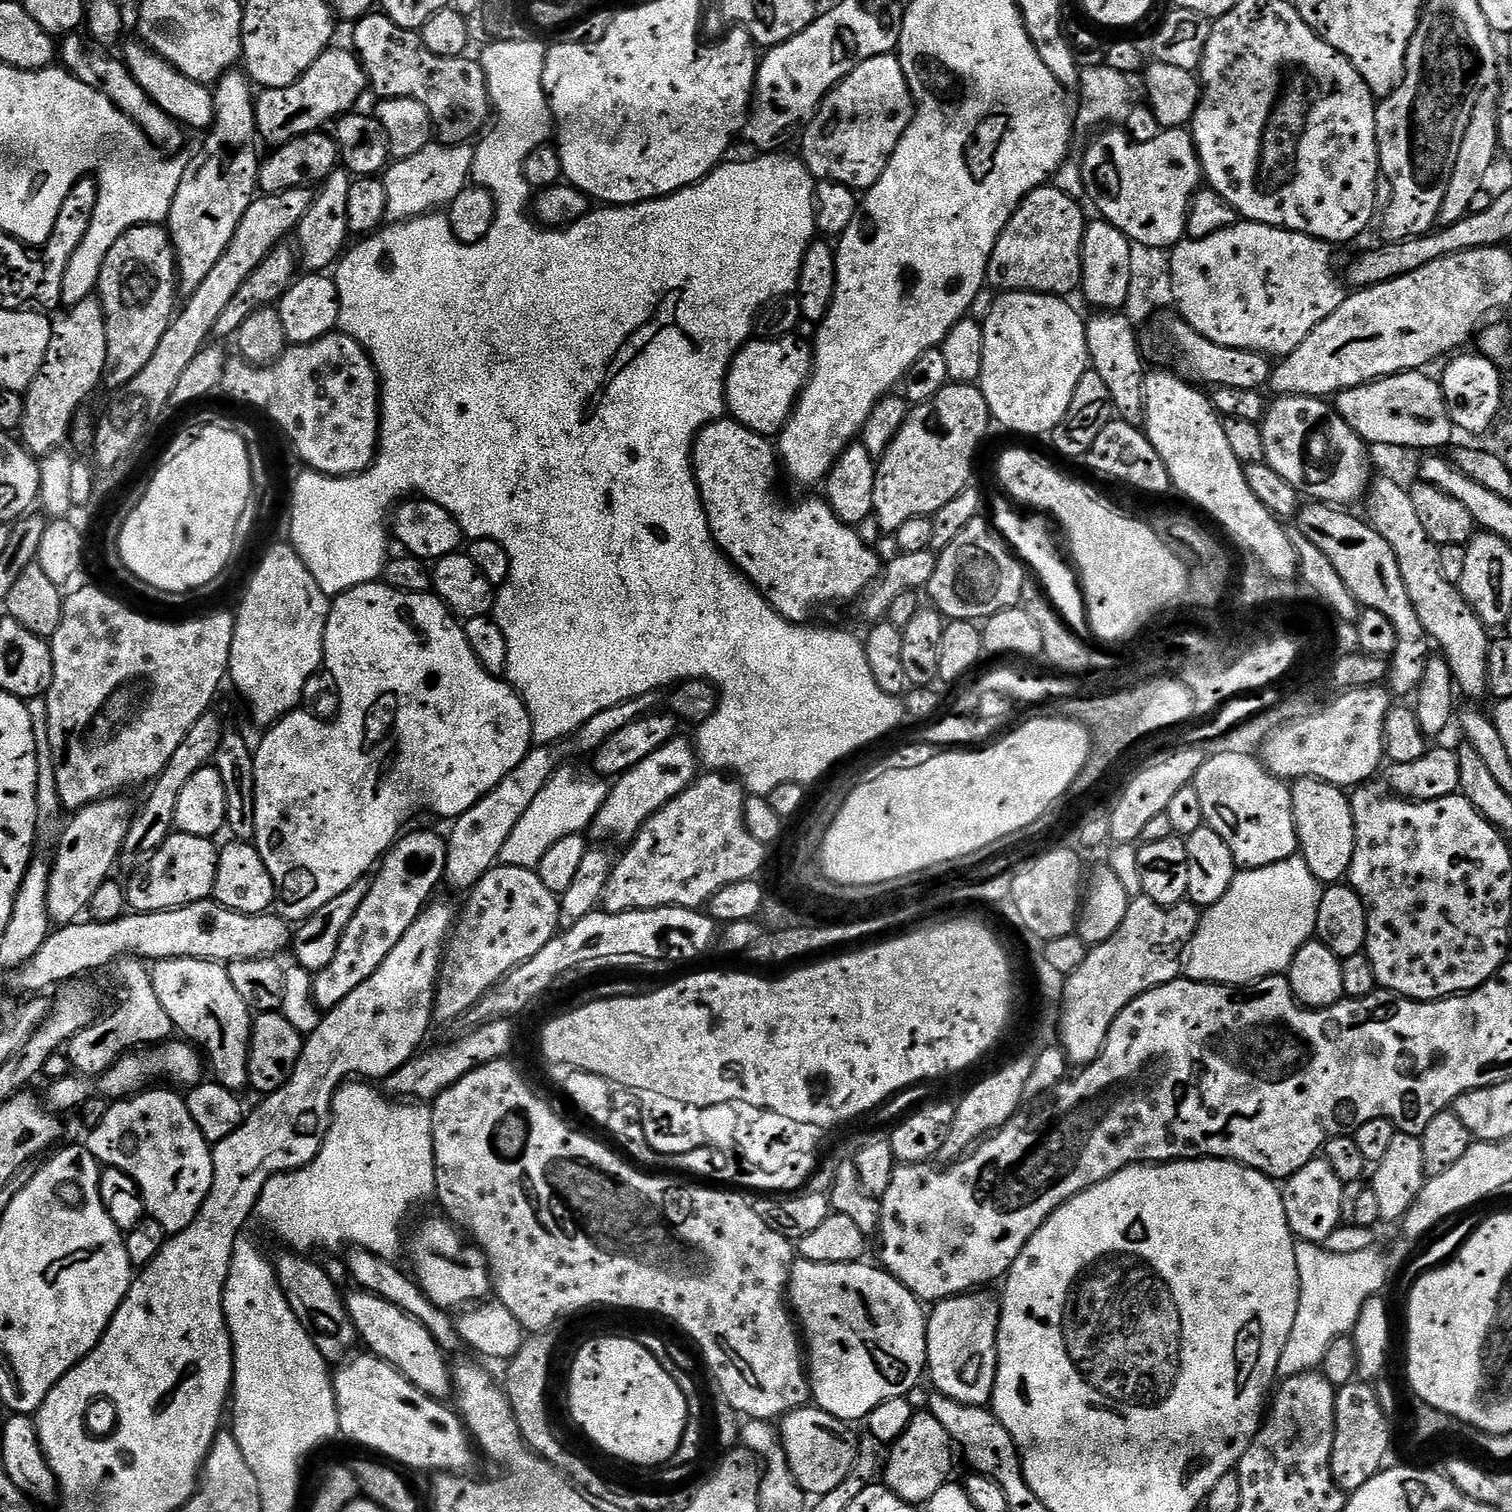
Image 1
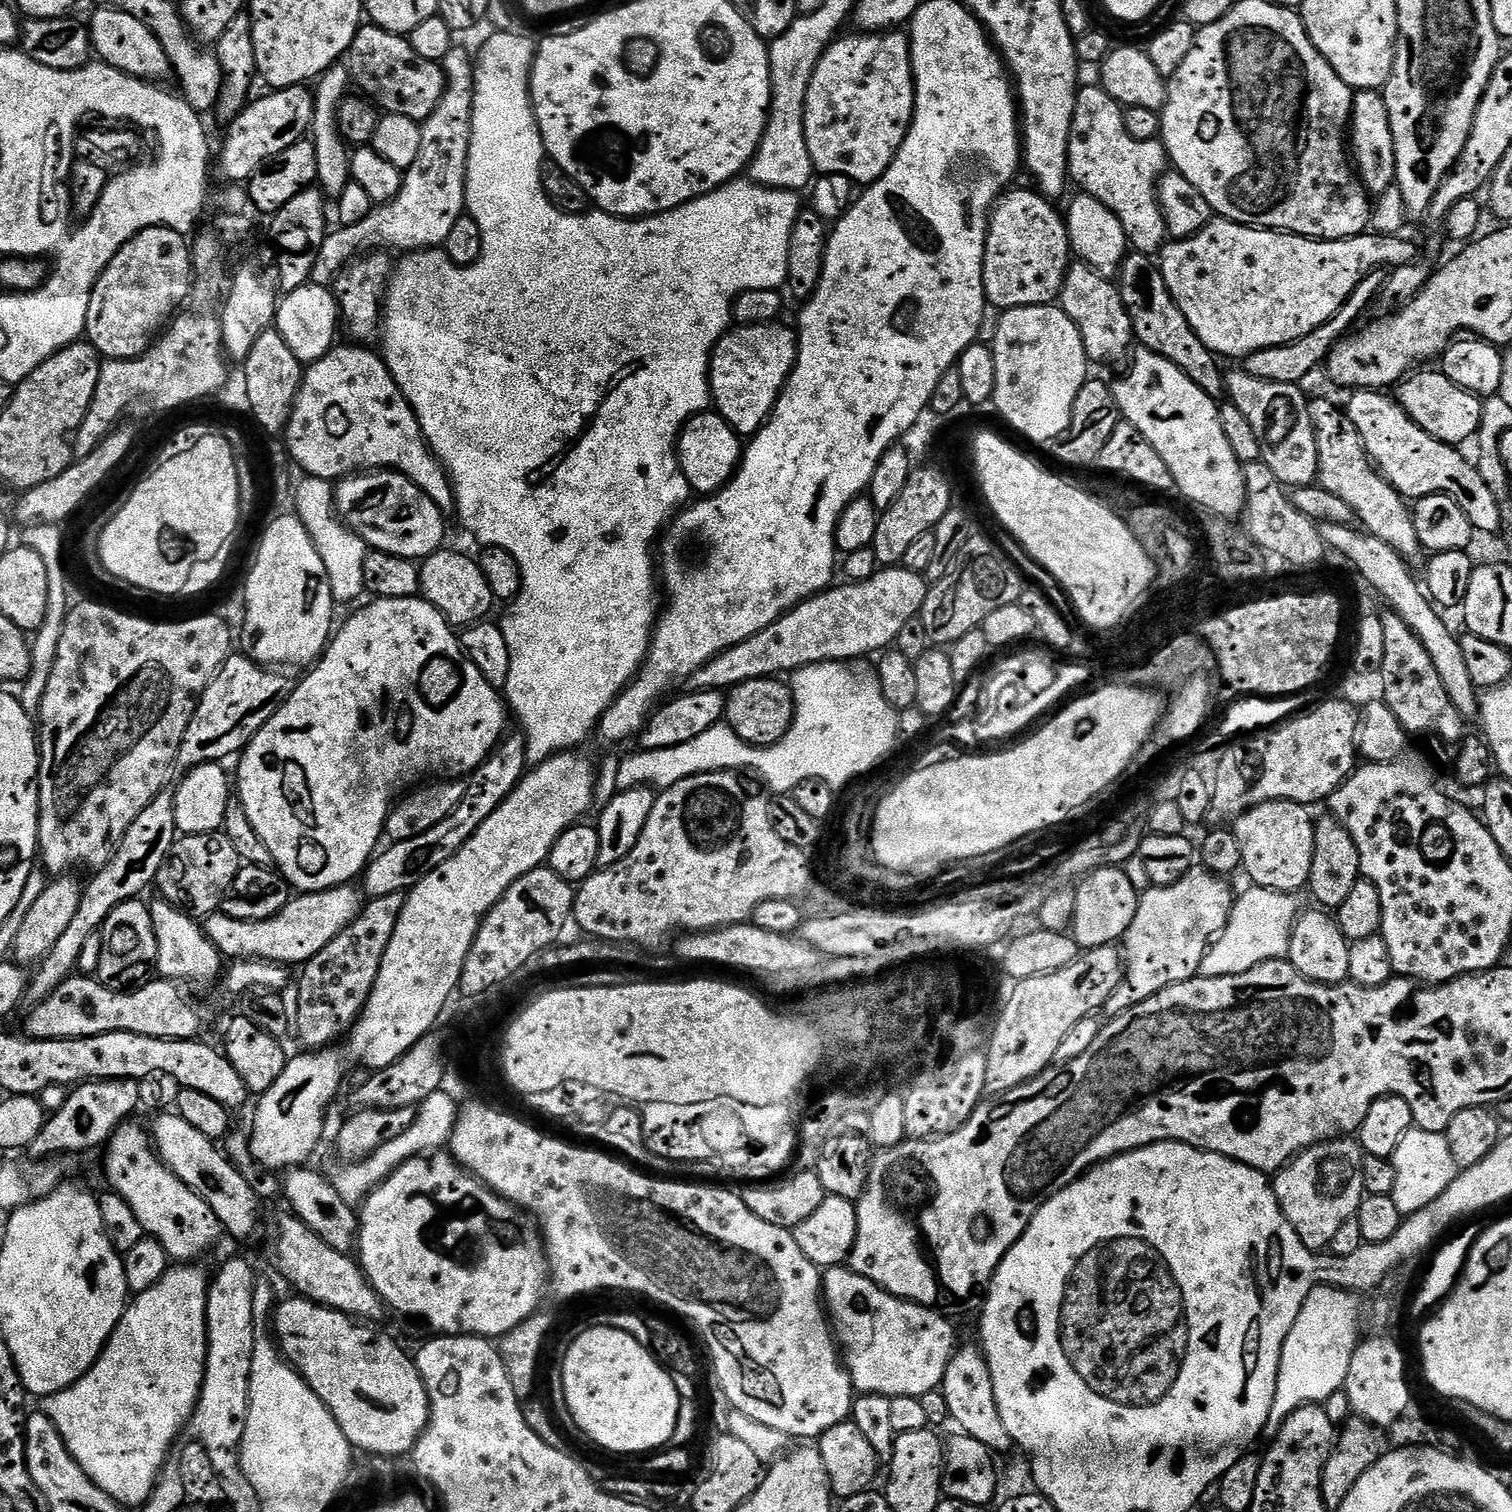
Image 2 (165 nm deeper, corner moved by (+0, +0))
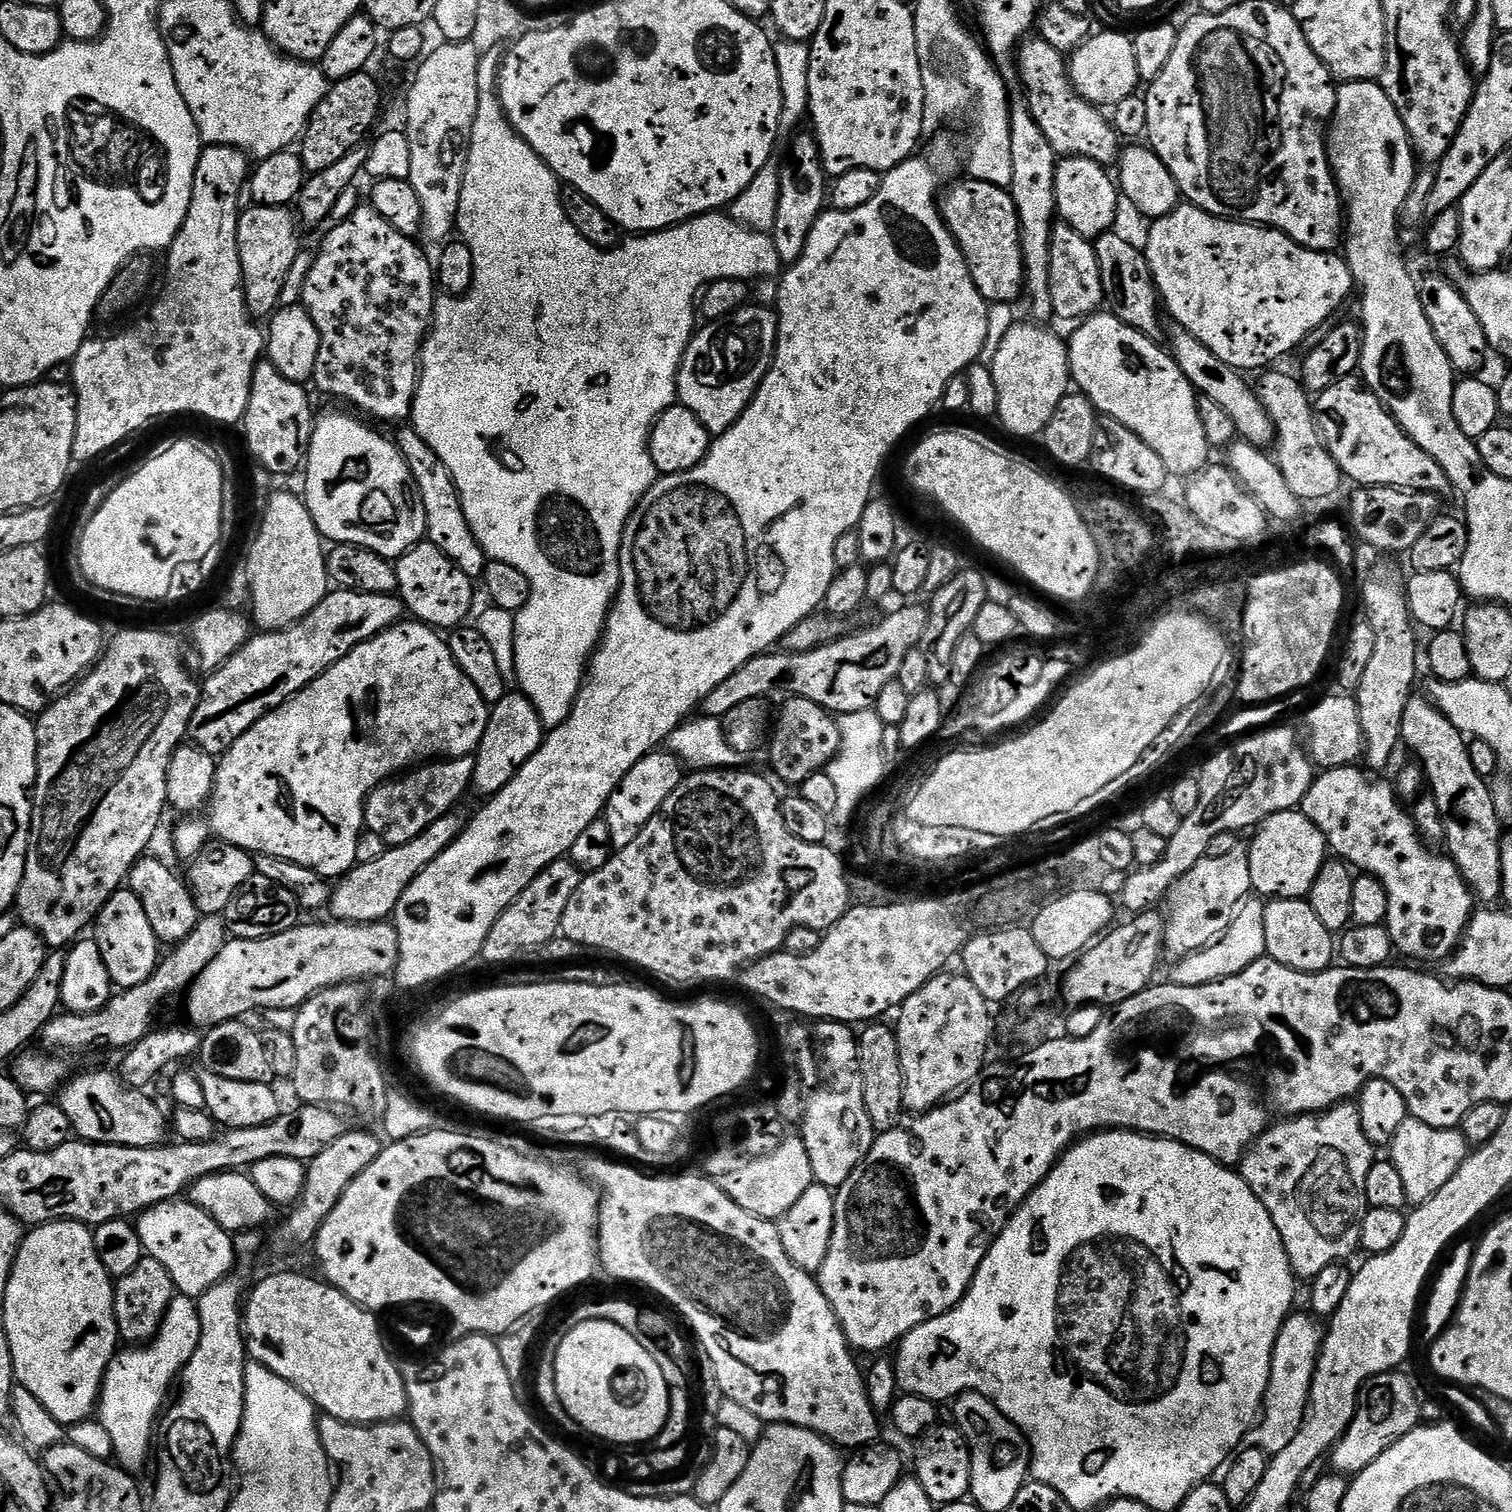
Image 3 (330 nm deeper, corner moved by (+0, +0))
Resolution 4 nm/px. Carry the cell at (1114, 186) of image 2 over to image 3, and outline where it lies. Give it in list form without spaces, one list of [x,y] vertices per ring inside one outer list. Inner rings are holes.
[[[1028,38],[1019,45],[1018,80],[1024,83],[1023,95],[1034,122],[1046,134],[1046,142],[1054,146],[1057,157],[1081,156],[1105,166],[1117,163],[1122,151],[1121,137],[1116,135],[1111,119],[1099,107],[1082,98],[1072,85],[1070,64],[1065,53],[1054,50],[1050,42]]]

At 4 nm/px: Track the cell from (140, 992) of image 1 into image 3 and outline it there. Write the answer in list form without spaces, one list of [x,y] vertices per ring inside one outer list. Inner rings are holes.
[[[121,888],[100,911],[94,924],[95,928],[95,942],[102,951],[107,973],[117,989],[134,988],[150,978],[160,961],[160,941],[146,916],[140,896],[129,888]]]

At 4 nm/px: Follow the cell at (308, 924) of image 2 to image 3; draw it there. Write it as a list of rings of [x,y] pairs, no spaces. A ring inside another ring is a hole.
[[[460,810],[447,812],[434,826],[430,826],[418,838],[410,838],[410,842],[390,846],[382,858],[375,862],[357,864],[349,870],[343,878],[333,887],[330,901],[331,919],[345,924],[378,924],[387,921],[393,915],[410,882],[434,862],[464,833],[468,827],[469,817],[463,816]]]

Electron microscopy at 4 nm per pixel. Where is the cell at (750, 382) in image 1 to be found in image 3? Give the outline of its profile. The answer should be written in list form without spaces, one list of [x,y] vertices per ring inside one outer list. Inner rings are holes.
[[[745,306],[737,312],[715,322],[708,322],[693,335],[680,363],[680,372],[676,375],[676,391],[679,403],[696,415],[698,422],[706,426],[713,434],[726,431],[748,409],[748,403],[760,389],[760,384],[776,356],[776,335],[778,334],[778,317],[768,306]]]

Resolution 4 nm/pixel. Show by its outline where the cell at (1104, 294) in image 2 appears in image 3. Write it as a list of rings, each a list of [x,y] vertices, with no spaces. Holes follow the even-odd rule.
[[[1063,222],[1052,227],[1050,246],[1050,298],[1055,319],[1083,321],[1096,315],[1105,307],[1106,297],[1102,286],[1100,263],[1096,257],[1096,245],[1078,230]]]

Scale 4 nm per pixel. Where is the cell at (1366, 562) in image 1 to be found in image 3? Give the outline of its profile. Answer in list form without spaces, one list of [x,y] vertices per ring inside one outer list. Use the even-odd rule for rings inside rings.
[[[1414,694],[1406,702],[1402,714],[1400,739],[1403,747],[1409,748],[1417,756],[1419,767],[1430,787],[1430,795],[1442,814],[1444,827],[1443,843],[1448,844],[1447,855],[1458,866],[1462,878],[1481,905],[1492,906],[1502,896],[1502,854],[1500,838],[1502,821],[1496,812],[1489,781],[1474,770],[1470,762],[1468,740],[1465,733],[1459,732],[1424,694]]]

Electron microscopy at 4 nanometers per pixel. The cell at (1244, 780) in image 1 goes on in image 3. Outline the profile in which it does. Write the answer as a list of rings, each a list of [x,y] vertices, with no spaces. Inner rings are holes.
[[[1293,810],[1266,818],[1255,829],[1254,835],[1256,837],[1252,844],[1247,845],[1253,889],[1257,893],[1260,891],[1259,895],[1264,898],[1298,900],[1307,897],[1326,859],[1324,836],[1318,826],[1314,826],[1314,822],[1310,822],[1303,811]]]

